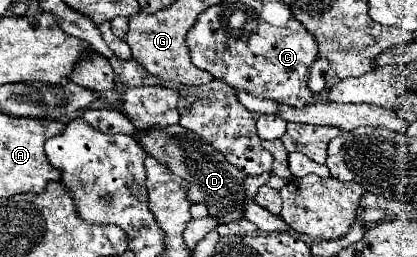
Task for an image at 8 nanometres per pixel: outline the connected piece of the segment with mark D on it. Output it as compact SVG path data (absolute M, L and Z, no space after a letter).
M177 125L169 127L153 127L145 133L135 135L141 147L155 157L161 165L165 165L173 175L187 181L187 199L189 203L203 203L209 209L209 217L219 223L233 223L245 219L245 201L249 201L245 193L245 173L231 165L225 155L205 143L197 133Z

